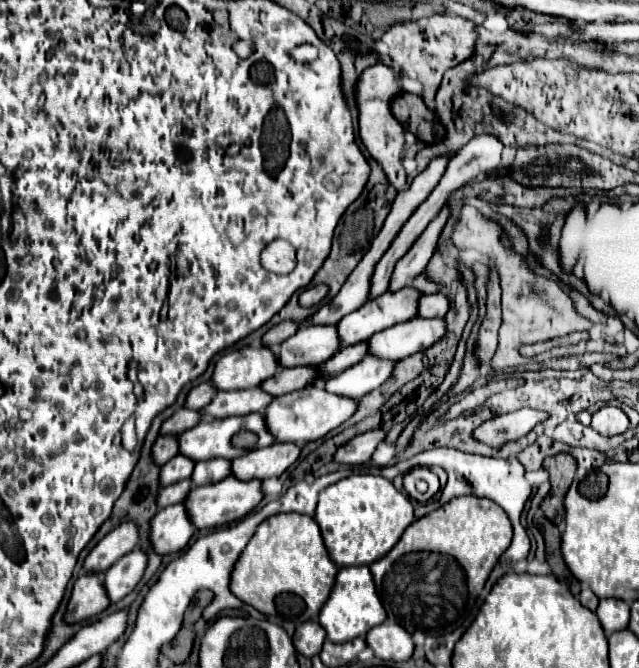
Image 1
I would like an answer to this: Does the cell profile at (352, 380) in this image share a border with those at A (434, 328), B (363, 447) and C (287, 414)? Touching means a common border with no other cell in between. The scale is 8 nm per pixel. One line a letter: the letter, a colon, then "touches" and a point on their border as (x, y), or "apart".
A: touches (381, 357)
B: apart
C: touches (338, 393)

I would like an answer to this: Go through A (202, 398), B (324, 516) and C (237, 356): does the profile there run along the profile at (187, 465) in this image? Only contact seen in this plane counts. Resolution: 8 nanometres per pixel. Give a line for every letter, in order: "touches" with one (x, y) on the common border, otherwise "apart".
A: apart
B: apart
C: apart

